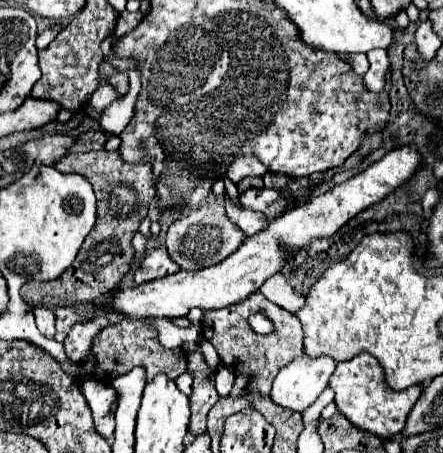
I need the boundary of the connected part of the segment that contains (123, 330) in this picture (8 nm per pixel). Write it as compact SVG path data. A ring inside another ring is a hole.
M122 319L120 323L104 327L104 331L100 331L94 337L90 355L84 357L82 363L78 363L76 381L78 385L82 385L92 377L100 383L110 385L116 377L126 375L132 367L142 367L146 371L146 383L150 383L158 373L168 375L168 379L176 379L186 371L186 359L180 349L172 349L172 351L164 349L158 341L156 329L150 323L136 321L136 319Z

